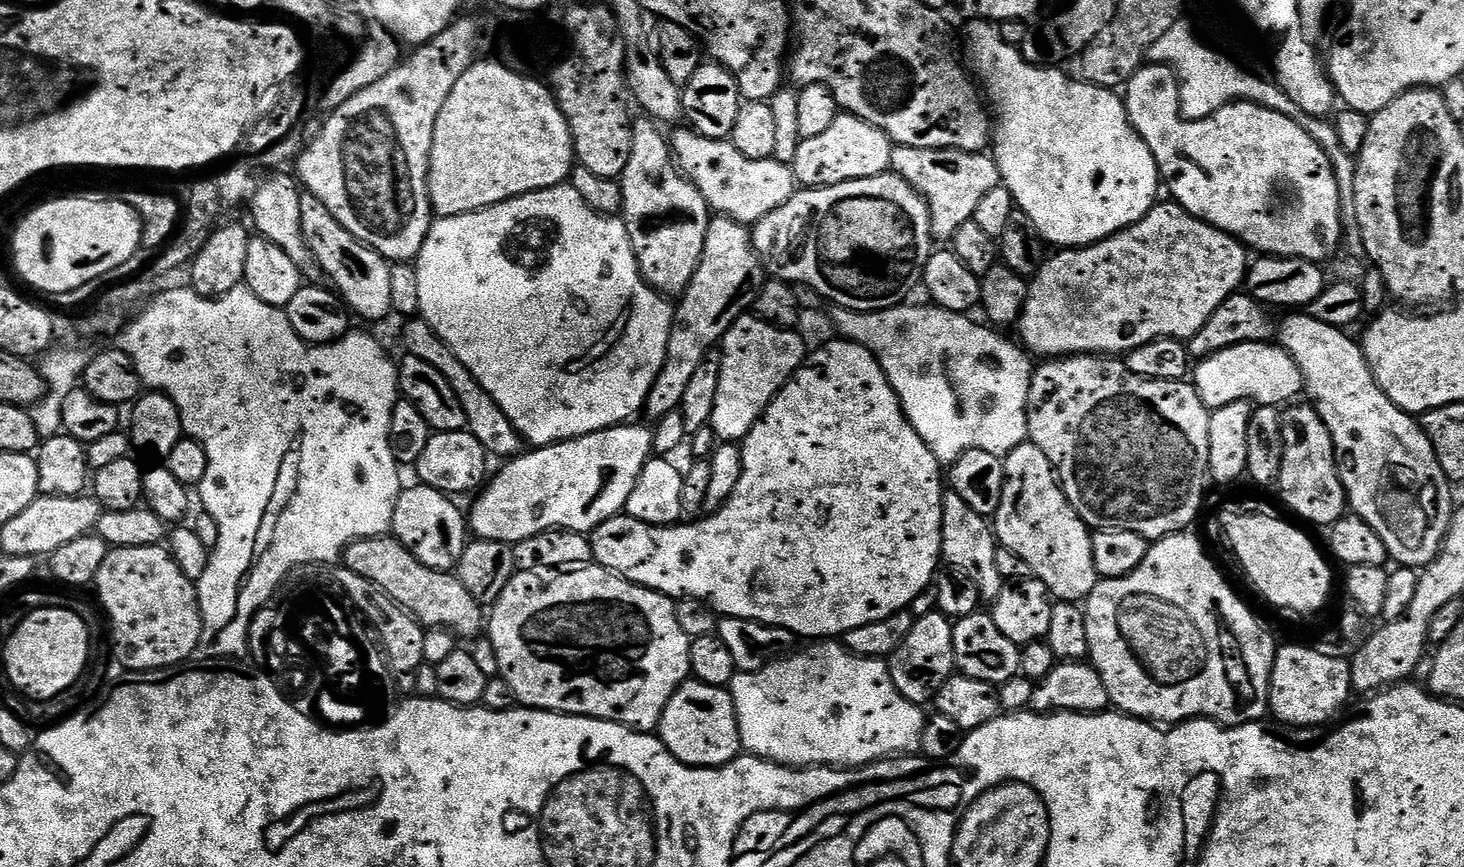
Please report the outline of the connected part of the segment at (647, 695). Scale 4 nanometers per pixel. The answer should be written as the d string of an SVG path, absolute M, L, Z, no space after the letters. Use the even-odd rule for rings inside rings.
M581 566L545 576L538 572L517 571L516 575L510 578L506 590L502 590L496 603L491 605L490 615L486 620L486 636L492 641L494 654L498 654L500 675L506 682L510 682L517 701L523 707L540 708L544 712L563 712L565 716L589 716L595 720L609 720L615 724L625 724L628 728L635 728L637 732L649 734L659 729L660 719L670 698L679 690L680 685L689 679L692 670L690 666L692 640L682 631L682 626L678 626L676 600L644 588L640 584L632 584L623 576L617 576L616 573L599 566Z

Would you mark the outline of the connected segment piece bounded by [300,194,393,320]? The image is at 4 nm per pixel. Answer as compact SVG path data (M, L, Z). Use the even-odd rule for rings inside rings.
M304 194L301 195L300 201L302 202L304 245L312 251L318 266L324 271L325 277L329 281L332 279L333 285L331 284L331 287L335 289L340 299L355 315L357 312L364 320L384 320L387 316L391 317L393 315L392 303L390 302L392 264L385 260L382 254L378 254L373 248L367 248L362 241L354 238L354 234L350 234L350 230L346 230L346 226L342 226L338 222L338 218L334 218L334 214L330 214L330 210L326 210L326 206L322 206L322 202L318 198Z

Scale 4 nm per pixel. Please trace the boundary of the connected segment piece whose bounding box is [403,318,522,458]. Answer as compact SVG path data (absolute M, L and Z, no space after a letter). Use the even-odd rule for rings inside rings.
M412 318L405 324L408 325L404 328L405 349L403 351L409 356L422 358L422 362L430 362L430 366L434 366L434 370L438 370L438 374L442 374L442 378L446 378L446 382L450 382L450 390L454 390L458 402L462 402L462 411L466 414L468 423L467 431L472 432L474 438L478 438L478 442L482 442L489 457L515 458L521 455L522 437L520 433L512 427L506 414L502 414L502 410L492 401L490 394L486 394L482 390L482 386L474 378L474 374L470 374L470 370L466 370L466 366L462 366L462 362L454 354L452 345L444 339L441 333L436 331L429 321L427 324L424 318Z

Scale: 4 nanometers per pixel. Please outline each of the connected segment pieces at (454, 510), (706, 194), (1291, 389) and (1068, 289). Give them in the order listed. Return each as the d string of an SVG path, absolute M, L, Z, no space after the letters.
M419 482L413 488L405 487L394 506L391 535L399 540L400 545L418 562L430 566L439 572L452 572L462 558L462 550L470 543L470 524L460 513L460 508L453 497L434 490Z
M677 127L675 129L677 132L670 136L670 147L676 167L699 190L702 198L706 198L713 213L751 226L766 218L770 210L778 210L778 206L785 204L798 191L796 176L789 165L774 158L770 160L746 158L742 150L732 145L731 139L711 140L701 136L691 127L683 127Z
M1276 342L1235 344L1199 361L1195 365L1194 376L1195 372L1194 387L1209 410L1230 406L1230 402L1239 400L1260 406L1284 406L1295 401L1295 396L1299 397L1304 391L1302 370L1298 370L1294 358L1290 358L1290 354Z
M1171 202L1168 204L1152 205L1152 209L1146 216L1143 216L1138 223L1131 224L1128 228L1123 228L1121 232L1115 232L1105 240L1099 240L1096 244L1088 244L1085 248L1062 248L1052 253L1045 259L1044 265L1038 270L1036 276L1031 277L1028 286L1028 301L1022 310L1018 321L1020 328L1019 339L1023 347L1027 349L1033 357L1040 358L1063 358L1065 356L1094 356L1103 354L1109 358L1117 354L1127 354L1138 346L1146 346L1155 340L1182 340L1187 342L1191 336L1198 334L1202 326L1226 302L1226 298L1237 295L1245 283L1250 267L1250 252L1239 240L1236 240L1227 232L1218 230L1210 226L1204 220L1199 220L1197 216L1191 216L1181 208L1179 204Z

